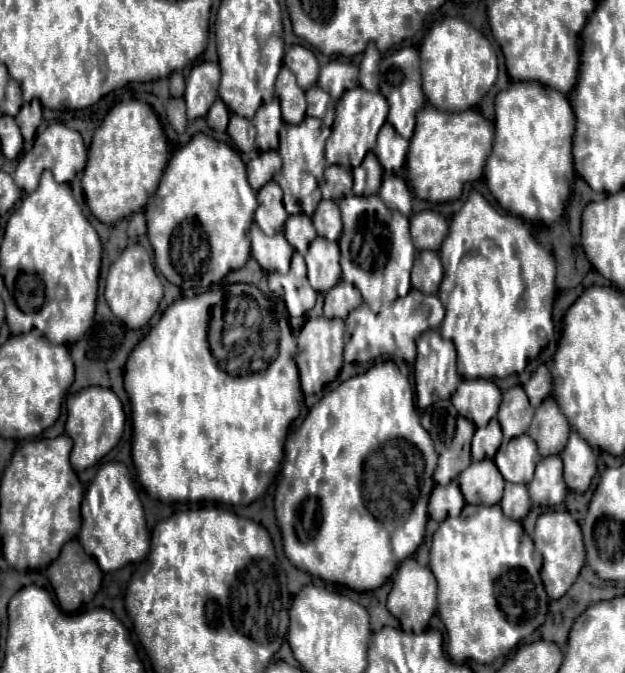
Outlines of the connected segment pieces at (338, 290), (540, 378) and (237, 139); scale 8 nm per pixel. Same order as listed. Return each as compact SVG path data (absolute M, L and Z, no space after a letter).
M338 281L338 285L334 289L330 289L326 293L326 301L324 301L324 315L326 317L340 317L346 319L348 313L356 307L362 305L362 297L360 291L351 284Z
M540 365L534 371L530 381L524 385L524 391L534 407L538 407L538 403L542 403L542 399L546 399L552 393L552 375L546 365Z
M230 115L228 135L234 141L236 149L242 153L250 153L254 149L254 141L250 137L250 127L252 127L252 123L248 119L242 119L240 115Z

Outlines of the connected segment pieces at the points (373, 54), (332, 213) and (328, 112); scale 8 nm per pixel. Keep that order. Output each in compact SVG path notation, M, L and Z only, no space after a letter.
M370 43L370 47L366 47L362 63L360 63L360 85L366 91L378 91L378 63L380 63L380 53Z
M320 201L312 221L320 237L337 241L342 233L342 219L340 219L338 205L334 201Z
M318 85L310 87L306 91L306 101L308 101L308 115L321 119L326 126L332 126L335 118L335 103Z

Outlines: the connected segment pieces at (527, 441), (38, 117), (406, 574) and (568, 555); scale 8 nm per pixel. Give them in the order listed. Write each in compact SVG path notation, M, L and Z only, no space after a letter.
M520 435L507 443L504 453L495 455L494 462L506 481L510 483L530 483L536 463L540 461L538 449L530 435Z
M38 99L30 101L30 103L24 103L20 113L16 115L16 123L22 131L22 137L24 137L24 151L28 151L34 143L34 135L36 135L36 129L42 121L42 105Z
M406 559L400 563L396 575L392 577L392 591L388 595L388 611L400 621L406 633L422 633L428 625L428 619L436 611L436 579L428 567L416 563L416 559Z
M568 511L542 513L536 521L534 545L544 557L540 575L544 581L546 593L550 595L550 599L558 599L572 587L572 583L576 581L576 577L584 565L586 551L584 551L584 543L582 543L582 529L580 529L578 521L574 521L574 517Z

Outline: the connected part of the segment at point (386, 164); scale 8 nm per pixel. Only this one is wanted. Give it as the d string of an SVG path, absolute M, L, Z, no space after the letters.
M384 123L374 147L374 155L378 157L384 171L386 173L400 171L406 163L406 151L408 151L408 141L402 139L402 135L398 135L390 123Z

